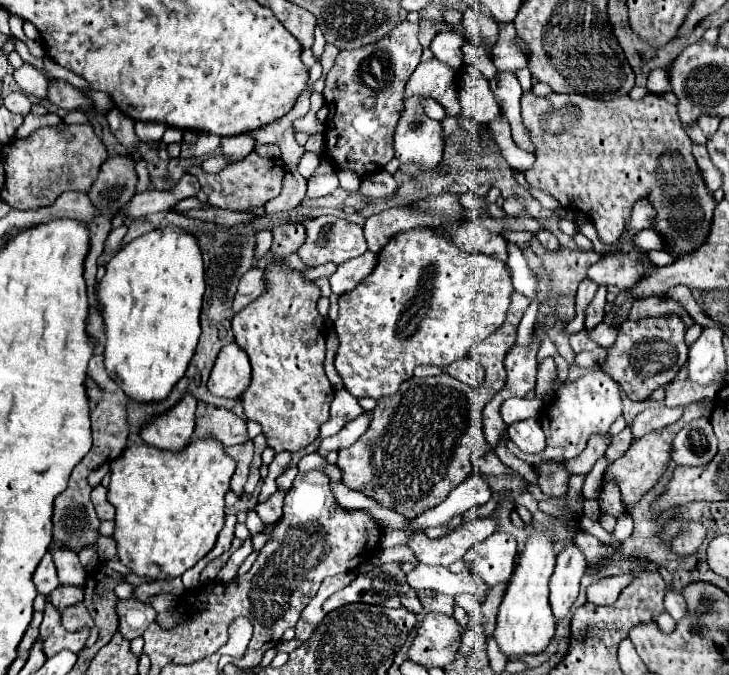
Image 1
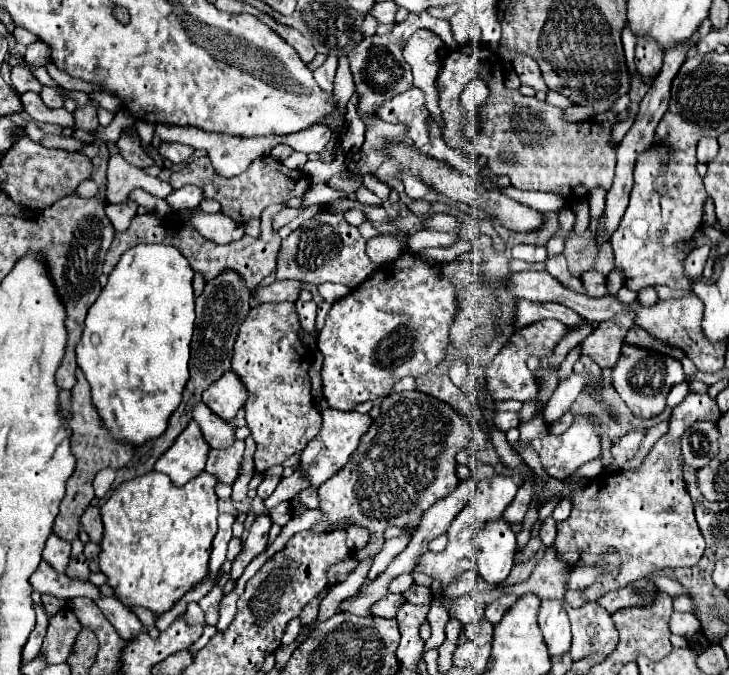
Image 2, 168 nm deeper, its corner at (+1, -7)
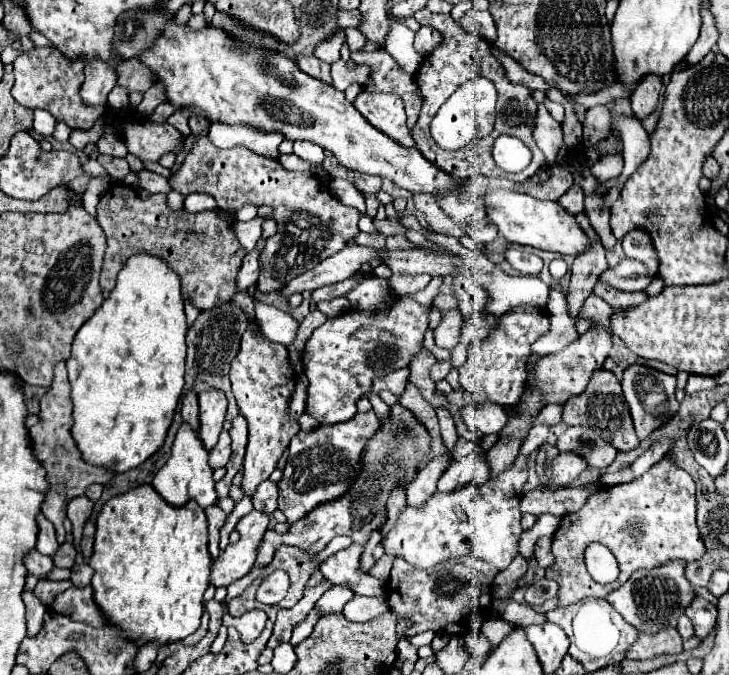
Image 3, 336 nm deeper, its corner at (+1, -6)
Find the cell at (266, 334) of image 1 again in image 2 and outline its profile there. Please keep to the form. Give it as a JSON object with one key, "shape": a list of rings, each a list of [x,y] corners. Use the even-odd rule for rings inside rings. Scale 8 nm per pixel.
{"shape":[[[260,304],[248,312],[236,338],[232,372],[248,390],[244,410],[246,426],[256,442],[256,472],[282,464],[292,454],[304,450],[304,446],[320,432],[322,414],[314,408],[308,380],[312,352],[298,340],[298,330],[300,322],[294,304]]]}

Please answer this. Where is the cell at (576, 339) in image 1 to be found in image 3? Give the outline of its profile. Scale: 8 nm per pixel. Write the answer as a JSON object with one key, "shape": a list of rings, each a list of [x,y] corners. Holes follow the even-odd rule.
{"shape":[[[598,369],[596,373],[592,373],[592,379],[586,385],[584,393],[580,393],[580,395],[576,395],[576,397],[572,397],[572,399],[566,401],[562,419],[568,425],[590,427],[604,441],[612,443],[618,451],[628,451],[628,449],[634,449],[638,445],[638,437],[634,433],[634,425],[632,425],[632,419],[630,419],[628,405],[626,405],[626,401],[622,397],[620,383],[614,377],[614,373],[610,373],[606,369]]]}

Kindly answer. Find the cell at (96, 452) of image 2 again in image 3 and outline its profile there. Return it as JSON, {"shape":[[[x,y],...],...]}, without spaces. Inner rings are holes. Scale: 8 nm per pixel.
{"shape":[[[60,361],[56,365],[56,373],[54,373],[54,383],[48,391],[48,395],[42,397],[40,401],[40,417],[42,423],[34,425],[30,429],[32,441],[34,441],[34,451],[36,457],[42,461],[42,465],[46,467],[48,473],[48,481],[50,481],[50,489],[46,495],[46,501],[42,505],[42,513],[44,517],[48,517],[48,521],[54,523],[56,529],[56,537],[60,543],[64,543],[66,531],[64,531],[64,519],[66,519],[66,505],[70,499],[84,495],[86,487],[90,483],[108,483],[114,473],[100,469],[96,465],[88,465],[88,461],[84,461],[80,457],[80,449],[76,449],[76,443],[72,441],[72,399],[70,399],[70,385],[68,385],[68,371],[66,365]]]}

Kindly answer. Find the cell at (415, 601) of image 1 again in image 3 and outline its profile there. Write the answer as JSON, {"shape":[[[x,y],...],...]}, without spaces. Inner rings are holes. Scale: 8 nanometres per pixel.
{"shape":[[[356,595],[352,601],[348,601],[344,605],[344,615],[350,619],[350,621],[370,621],[382,613],[388,611],[388,597],[380,595],[380,597],[362,597],[362,595]]]}

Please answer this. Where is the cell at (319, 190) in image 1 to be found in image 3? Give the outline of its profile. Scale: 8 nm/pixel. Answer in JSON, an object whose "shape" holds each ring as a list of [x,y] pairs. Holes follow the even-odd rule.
{"shape":[[[260,237],[258,239],[258,245],[256,249],[252,249],[246,257],[244,257],[244,263],[240,267],[240,273],[238,273],[238,291],[246,291],[250,285],[254,285],[258,281],[258,275],[260,275],[260,253],[264,251],[264,245],[266,245],[266,237]]]}

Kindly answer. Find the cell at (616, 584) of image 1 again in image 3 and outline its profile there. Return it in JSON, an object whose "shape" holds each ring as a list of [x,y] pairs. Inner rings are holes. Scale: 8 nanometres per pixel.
{"shape":[[[670,561],[664,567],[658,569],[642,569],[636,571],[628,583],[624,583],[620,589],[614,589],[608,593],[606,601],[636,629],[642,629],[646,633],[660,631],[664,627],[676,627],[678,617],[684,613],[684,607],[694,597],[694,591],[684,577],[684,561]]]}

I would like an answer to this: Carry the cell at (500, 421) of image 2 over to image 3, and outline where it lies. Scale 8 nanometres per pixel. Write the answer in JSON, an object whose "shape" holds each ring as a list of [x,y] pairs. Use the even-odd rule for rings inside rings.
{"shape":[[[474,403],[464,407],[462,419],[470,431],[490,435],[502,431],[502,427],[508,423],[508,413],[502,405],[496,403]]]}

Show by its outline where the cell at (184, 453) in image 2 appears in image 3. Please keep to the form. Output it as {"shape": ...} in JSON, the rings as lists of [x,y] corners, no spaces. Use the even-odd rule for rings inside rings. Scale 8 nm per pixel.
{"shape":[[[182,423],[182,427],[178,429],[174,445],[172,445],[172,455],[164,463],[164,467],[156,473],[152,485],[172,505],[184,505],[188,499],[196,499],[202,507],[210,507],[210,505],[216,503],[218,495],[216,495],[216,489],[214,489],[212,475],[210,475],[208,451],[204,451],[200,437],[194,435],[194,431],[188,423]]]}

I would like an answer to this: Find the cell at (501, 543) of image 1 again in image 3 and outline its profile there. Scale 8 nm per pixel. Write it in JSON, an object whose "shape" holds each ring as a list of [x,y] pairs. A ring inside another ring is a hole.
{"shape":[[[534,425],[526,435],[520,455],[510,471],[500,473],[500,477],[486,481],[484,485],[466,485],[454,493],[434,493],[422,509],[406,507],[394,529],[384,537],[386,553],[404,557],[410,565],[418,569],[432,567],[444,557],[472,555],[480,561],[494,565],[498,571],[506,569],[518,553],[518,539],[522,533],[518,509],[522,497],[522,485],[526,483],[526,455],[536,451],[542,443],[548,441],[550,427]]]}

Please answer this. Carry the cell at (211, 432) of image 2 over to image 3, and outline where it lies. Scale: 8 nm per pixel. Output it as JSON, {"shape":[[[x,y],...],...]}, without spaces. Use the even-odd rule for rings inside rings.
{"shape":[[[188,393],[184,397],[184,405],[182,405],[182,419],[194,429],[200,429],[200,407],[198,407],[198,399],[196,393]]]}

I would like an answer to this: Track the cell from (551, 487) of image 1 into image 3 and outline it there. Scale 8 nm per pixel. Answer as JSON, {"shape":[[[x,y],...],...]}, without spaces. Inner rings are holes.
{"shape":[[[540,537],[536,541],[534,553],[536,553],[536,559],[538,559],[538,565],[540,567],[548,567],[554,561],[552,559],[552,553],[550,553],[550,545],[552,545],[552,537]]]}

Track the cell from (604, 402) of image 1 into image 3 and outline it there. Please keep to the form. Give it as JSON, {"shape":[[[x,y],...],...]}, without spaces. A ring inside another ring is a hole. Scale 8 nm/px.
{"shape":[[[558,453],[552,459],[552,485],[556,487],[564,487],[570,485],[584,469],[586,469],[586,461],[584,457],[580,457],[578,453]]]}

